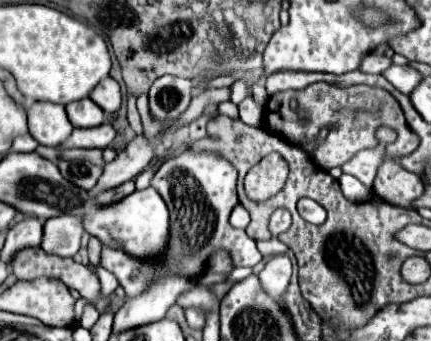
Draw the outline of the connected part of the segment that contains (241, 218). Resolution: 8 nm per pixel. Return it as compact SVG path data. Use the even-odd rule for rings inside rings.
M237 204L233 208L233 212L231 212L231 220L229 222L231 222L233 228L247 228L247 224L249 224L249 212L241 204Z

